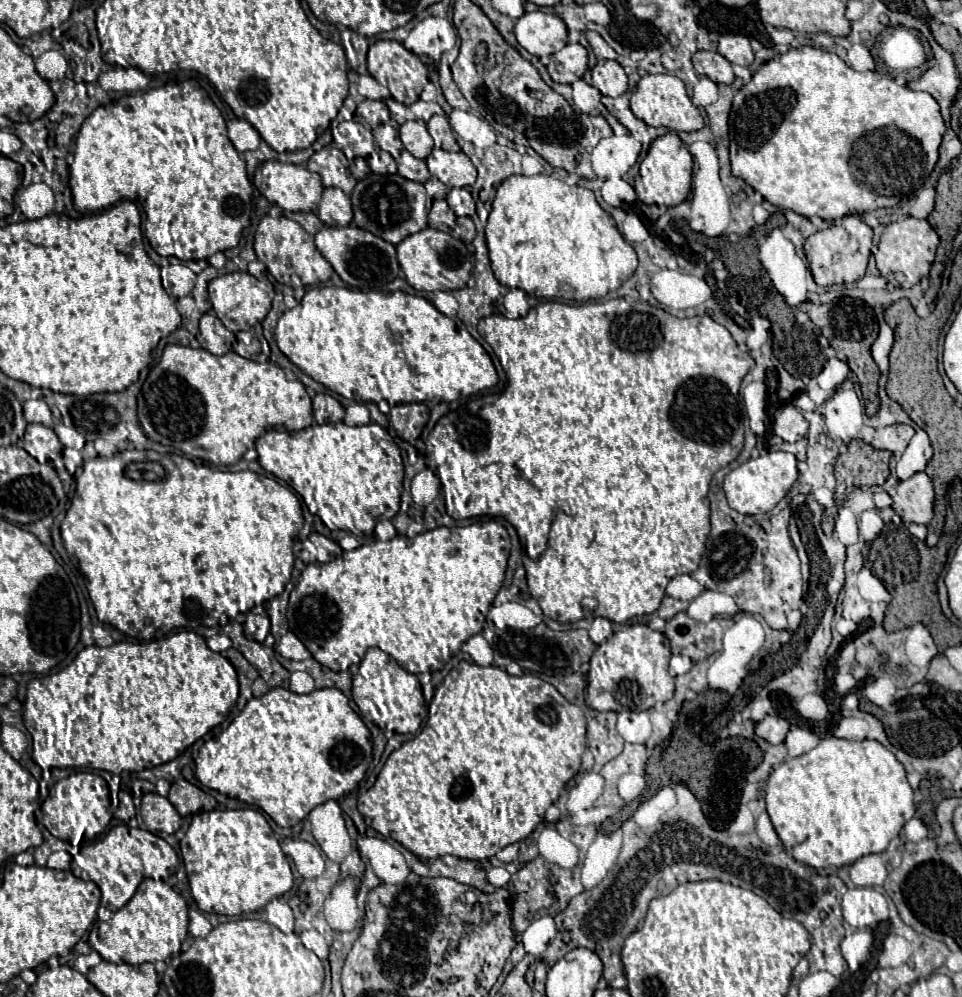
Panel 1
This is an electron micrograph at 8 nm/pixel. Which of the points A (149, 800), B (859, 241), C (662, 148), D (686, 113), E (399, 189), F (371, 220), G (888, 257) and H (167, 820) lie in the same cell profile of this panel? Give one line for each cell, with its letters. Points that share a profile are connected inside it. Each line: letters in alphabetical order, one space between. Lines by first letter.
A H
B
C
D
E F
G

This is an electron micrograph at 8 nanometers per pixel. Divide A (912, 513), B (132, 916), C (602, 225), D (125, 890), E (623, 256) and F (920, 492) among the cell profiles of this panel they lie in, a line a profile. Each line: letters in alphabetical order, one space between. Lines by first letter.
A F
B
C E
D

